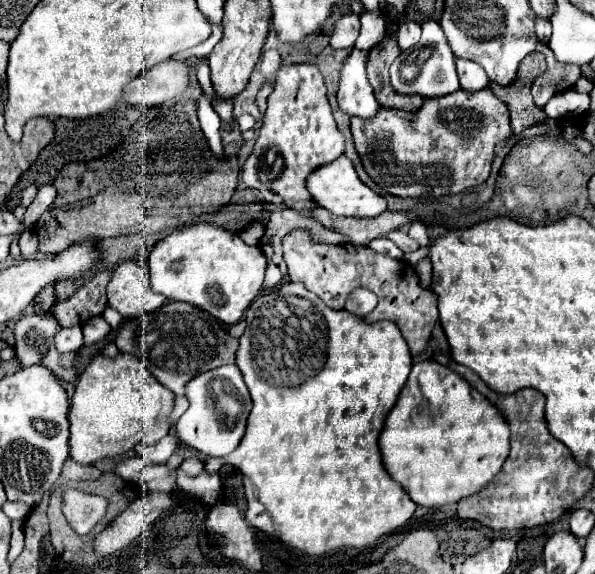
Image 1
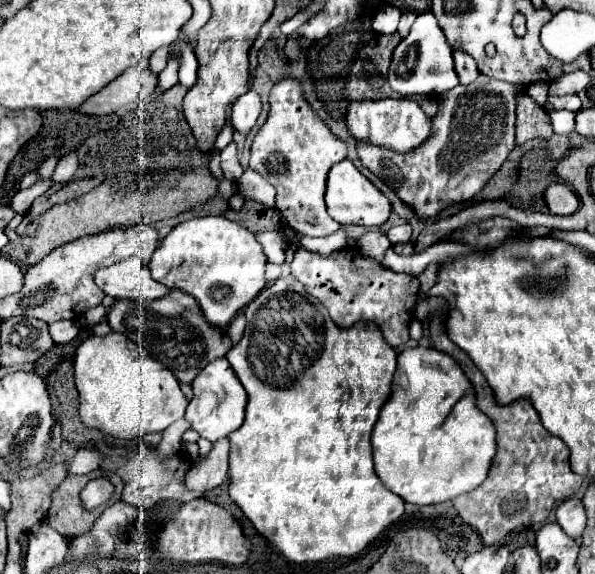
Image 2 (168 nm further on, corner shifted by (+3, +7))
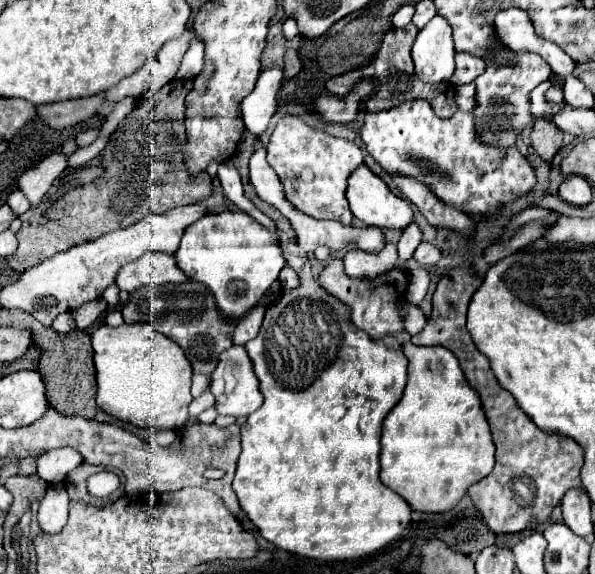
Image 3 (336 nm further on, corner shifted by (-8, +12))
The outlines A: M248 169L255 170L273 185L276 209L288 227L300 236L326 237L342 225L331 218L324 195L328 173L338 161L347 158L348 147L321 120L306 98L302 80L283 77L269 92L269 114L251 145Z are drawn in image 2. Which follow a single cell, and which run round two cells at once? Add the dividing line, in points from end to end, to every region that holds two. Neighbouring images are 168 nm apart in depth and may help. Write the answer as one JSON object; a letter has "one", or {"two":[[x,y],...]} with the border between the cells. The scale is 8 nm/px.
{"A":"one"}

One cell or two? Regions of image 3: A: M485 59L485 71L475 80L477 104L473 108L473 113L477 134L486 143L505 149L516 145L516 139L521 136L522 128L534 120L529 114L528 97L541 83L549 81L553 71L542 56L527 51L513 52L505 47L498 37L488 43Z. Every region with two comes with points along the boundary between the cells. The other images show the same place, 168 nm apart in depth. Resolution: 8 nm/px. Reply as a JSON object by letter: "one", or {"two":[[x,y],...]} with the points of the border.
{"A":"one"}

